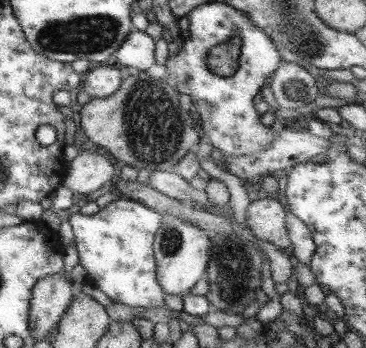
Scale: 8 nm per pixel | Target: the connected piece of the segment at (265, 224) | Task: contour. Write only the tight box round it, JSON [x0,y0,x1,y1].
[246,198,291,248]

